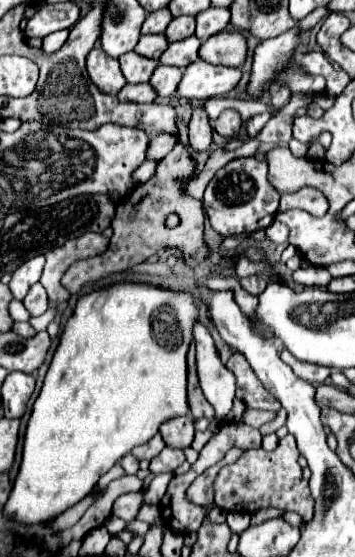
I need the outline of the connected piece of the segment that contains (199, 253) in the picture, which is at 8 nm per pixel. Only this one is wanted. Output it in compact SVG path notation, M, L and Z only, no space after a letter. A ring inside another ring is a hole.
M177 142L173 150L157 164L155 174L145 182L139 184L123 202L119 204L119 212L113 218L113 236L107 246L107 250L99 256L79 260L75 262L63 276L63 286L71 294L79 294L81 288L87 282L95 282L107 274L127 270L131 266L137 266L145 262L149 256L165 250L165 248L177 248L183 256L183 260L189 266L197 266L207 258L207 244L203 242L203 208L201 202L191 198L187 194L187 184L195 176L195 160L191 156L191 150ZM175 212L179 216L179 226L167 228L165 218Z

